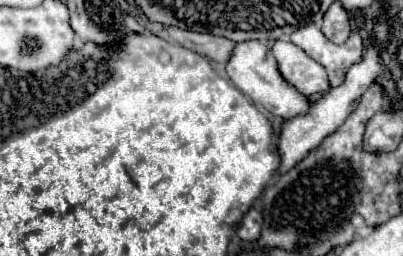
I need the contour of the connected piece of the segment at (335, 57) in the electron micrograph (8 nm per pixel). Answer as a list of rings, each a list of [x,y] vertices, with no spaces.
[[[301,27],[291,35],[291,41],[301,47],[311,59],[321,63],[327,69],[329,75],[329,85],[339,87],[345,81],[345,73],[361,61],[363,55],[363,41],[357,31],[351,33],[347,43],[335,45],[325,39],[325,35],[315,27]]]

